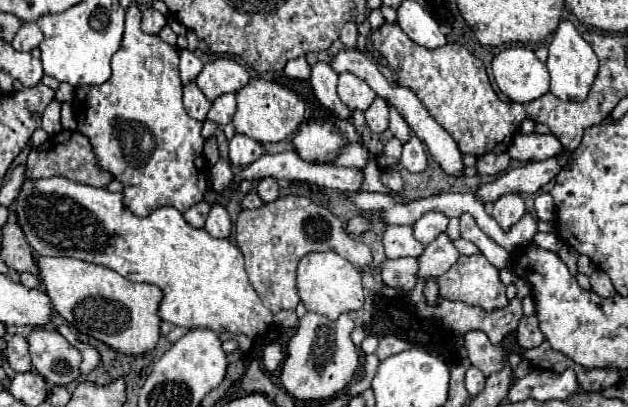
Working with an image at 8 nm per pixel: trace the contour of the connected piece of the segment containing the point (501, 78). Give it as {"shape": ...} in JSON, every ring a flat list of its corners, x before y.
{"shape":[[527,47,503,49,493,59,493,77,515,103,531,103,549,91,549,71]]}

